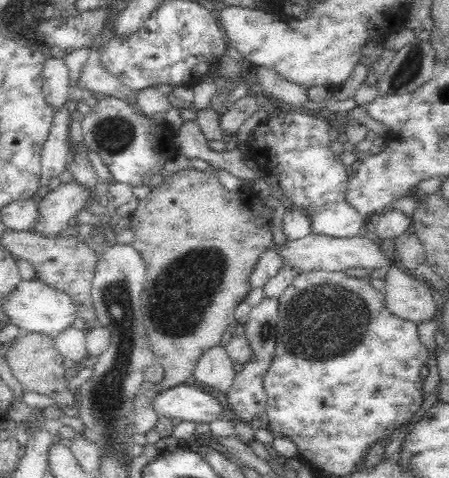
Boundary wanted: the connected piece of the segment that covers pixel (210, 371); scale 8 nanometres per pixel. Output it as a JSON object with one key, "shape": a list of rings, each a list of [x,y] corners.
{"shape":[[[216,345],[200,357],[192,377],[200,385],[226,393],[233,384],[235,374],[234,363],[224,345]]]}

